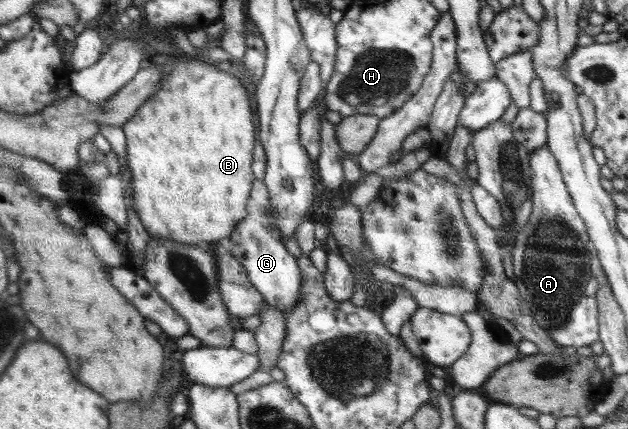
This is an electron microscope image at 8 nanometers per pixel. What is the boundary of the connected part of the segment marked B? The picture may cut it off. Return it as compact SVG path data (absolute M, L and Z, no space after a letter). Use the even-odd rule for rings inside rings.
M196 56L194 60L171 62L167 64L167 72L161 80L160 89L152 96L148 96L148 100L142 104L136 114L122 125L121 130L127 140L127 156L128 169L131 174L131 201L133 202L133 210L136 211L140 223L144 225L146 233L152 239L176 240L188 245L203 245L210 242L223 241L233 234L236 227L244 220L246 216L246 204L248 196L251 196L253 190L252 180L255 180L254 174L250 172L250 162L252 162L252 148L256 146L256 132L254 132L254 116L252 116L252 108L250 108L250 94L248 90L240 84L238 76L233 71L226 72L218 69L213 62L205 57Z

